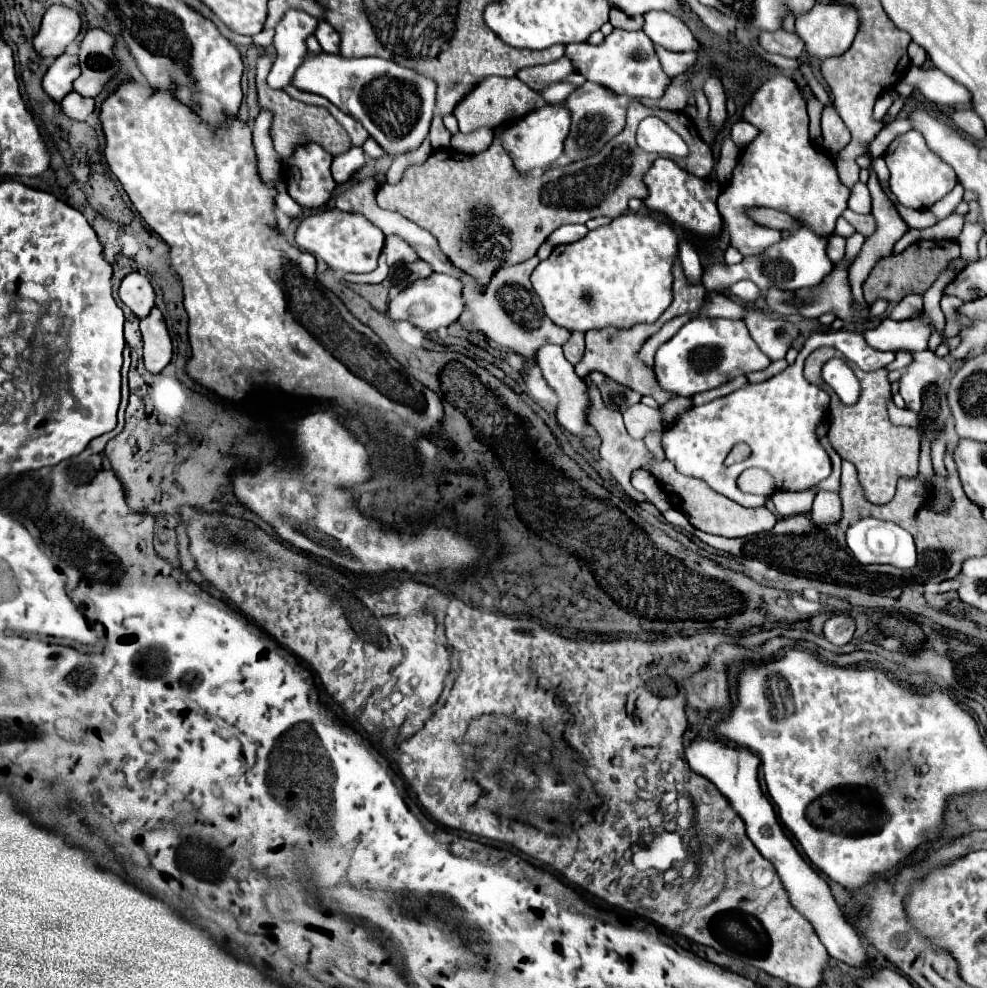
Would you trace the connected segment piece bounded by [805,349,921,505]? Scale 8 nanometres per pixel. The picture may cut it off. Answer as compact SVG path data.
M817 349L813 351L805 361L805 377L807 381L819 385L823 391L831 397L831 413L829 413L829 441L835 447L835 451L841 455L841 459L851 461L859 471L859 481L865 489L865 497L871 503L885 505L893 499L895 487L899 477L915 477L919 471L919 449L921 449L921 437L917 429L905 427L905 425L893 425L889 421L887 403L891 399L891 389L887 381L887 371L861 371L855 363L849 363L855 377L861 385L861 395L855 405L845 405L839 401L835 391L823 381L821 369L823 365L839 355L837 349Z

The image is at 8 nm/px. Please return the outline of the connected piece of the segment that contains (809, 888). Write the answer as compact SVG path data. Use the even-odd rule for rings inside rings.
M695 739L685 749L685 757L689 761L689 767L695 773L707 777L721 791L721 795L729 801L729 805L733 805L733 811L745 823L747 837L753 841L753 845L759 849L759 853L767 861L773 863L773 867L777 869L781 883L789 895L791 905L797 911L801 911L807 921L811 921L811 925L813 925L819 941L825 945L827 953L839 961L861 967L867 961L867 953L865 953L865 947L863 947L857 931L845 919L843 911L839 909L837 901L833 899L833 893L831 893L827 881L799 855L793 841L785 835L781 823L777 821L771 801L763 795L763 791L759 787L759 781L757 781L759 757L743 747L729 747L721 741L703 741L703 739Z

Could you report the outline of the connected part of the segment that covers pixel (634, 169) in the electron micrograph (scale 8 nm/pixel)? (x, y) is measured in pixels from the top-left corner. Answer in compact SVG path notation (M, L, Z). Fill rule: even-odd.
M633 103L627 111L625 129L589 159L575 161L567 167L553 167L543 173L519 173L501 145L501 133L507 125L499 125L495 127L495 139L487 151L465 155L451 147L447 147L447 151L439 149L439 153L433 153L425 163L407 167L399 183L381 185L377 203L381 209L397 211L429 229L439 239L441 251L451 257L459 269L487 283L497 269L533 257L539 245L557 227L565 223L587 223L587 219L599 215L615 219L629 211L631 197L647 197L643 175L653 165L653 155L647 155L635 143L637 125L647 115L663 119L689 145L689 157L679 159L681 169L701 179L711 175L715 163L713 153L685 113Z

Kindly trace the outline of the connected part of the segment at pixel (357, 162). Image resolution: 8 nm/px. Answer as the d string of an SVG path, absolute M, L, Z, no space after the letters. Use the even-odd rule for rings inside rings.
M353 147L349 149L347 153L339 155L333 159L333 165L331 165L331 171L333 171L333 179L337 183L345 183L349 181L349 177L359 169L363 167L367 161L365 153L363 153L363 147Z

